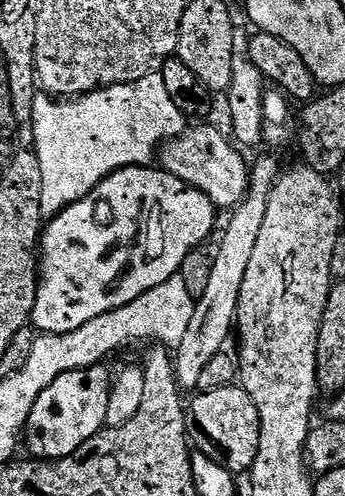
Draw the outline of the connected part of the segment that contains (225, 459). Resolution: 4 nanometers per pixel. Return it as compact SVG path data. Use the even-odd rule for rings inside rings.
M234 386L231 388L220 388L210 392L198 391L197 397L187 404L187 423L189 426L189 438L192 447L196 451L202 452L204 456L209 456L219 466L223 466L228 472L234 474L248 473L255 462L255 454L259 454L259 410L255 410L255 402L245 392L244 388Z

